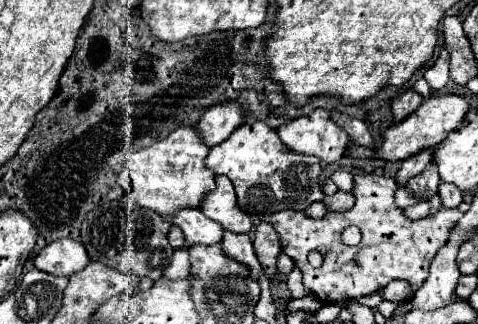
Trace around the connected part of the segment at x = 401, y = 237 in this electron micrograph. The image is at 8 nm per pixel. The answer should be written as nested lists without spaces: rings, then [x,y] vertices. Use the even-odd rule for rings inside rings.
[[[357,173],[353,185],[355,205],[343,213],[327,213],[321,219],[311,219],[299,211],[277,211],[261,219],[275,227],[281,241],[281,251],[287,253],[301,269],[305,289],[317,295],[323,303],[359,299],[383,289],[395,279],[407,281],[411,289],[417,291],[429,275],[429,265],[437,255],[437,249],[445,245],[449,229],[453,229],[453,225],[457,225],[461,219],[461,211],[441,209],[435,217],[409,221],[393,203],[395,189],[397,185],[391,177]],[[349,225],[357,225],[363,233],[359,247],[345,247],[341,243],[341,231]],[[315,249],[323,253],[323,265],[319,269],[313,269],[307,261],[309,251]]]

